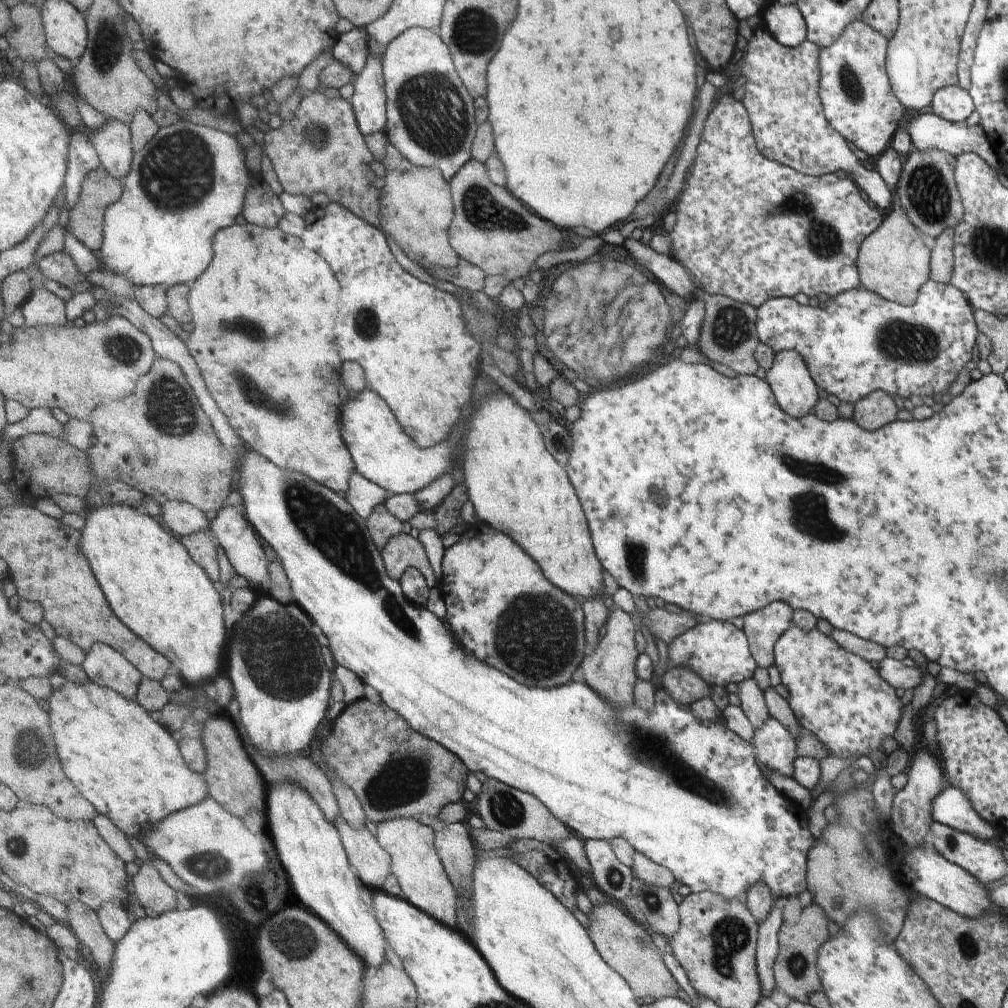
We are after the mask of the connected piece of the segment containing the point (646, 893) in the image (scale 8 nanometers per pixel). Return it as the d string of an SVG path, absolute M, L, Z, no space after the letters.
M641 884L636 899L646 920L657 933L671 940L679 932L680 906L675 902L670 889Z

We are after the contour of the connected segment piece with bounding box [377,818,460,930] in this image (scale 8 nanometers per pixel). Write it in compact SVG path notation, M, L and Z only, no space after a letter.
M393 819L377 825L377 838L391 855L392 874L399 881L406 899L439 922L459 930L458 891L436 849L434 826L424 825L415 819Z

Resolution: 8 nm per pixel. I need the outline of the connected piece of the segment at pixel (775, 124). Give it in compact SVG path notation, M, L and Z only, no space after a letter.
M765 28L752 29L751 38L742 42L745 51L739 60L740 74L745 76L743 85L742 105L746 113L750 115L751 126L754 129L754 137L759 150L767 154L767 158L775 158L775 162L785 164L793 170L804 175L818 177L827 173L843 170L856 185L865 192L867 198L877 208L891 208L890 188L881 180L875 170L867 170L863 167L851 150L847 147L845 139L839 136L822 115L822 104L818 97L818 80L820 68L818 65L819 49L815 44L803 39L796 47L781 46L778 41Z

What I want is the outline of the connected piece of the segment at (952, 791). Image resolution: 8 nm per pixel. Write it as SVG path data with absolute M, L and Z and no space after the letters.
M948 786L932 800L932 820L979 840L991 840L1000 834L972 809L966 795L955 787Z

